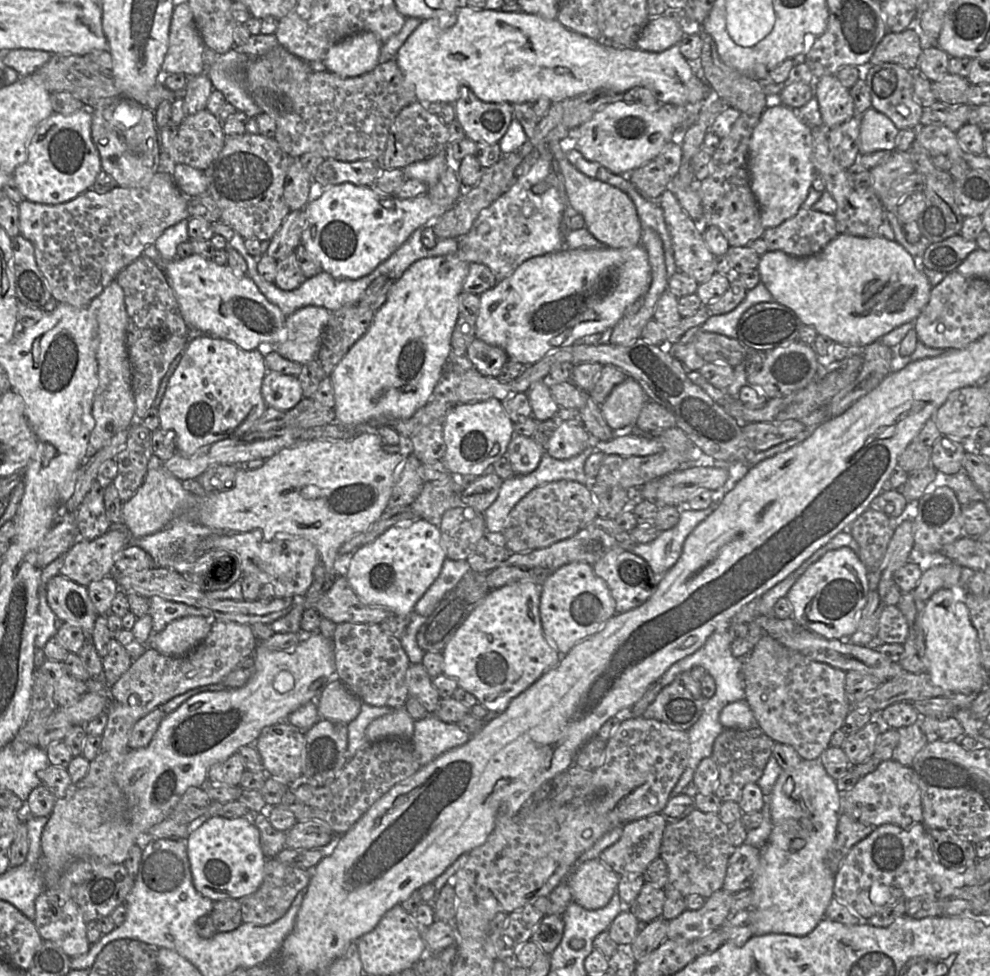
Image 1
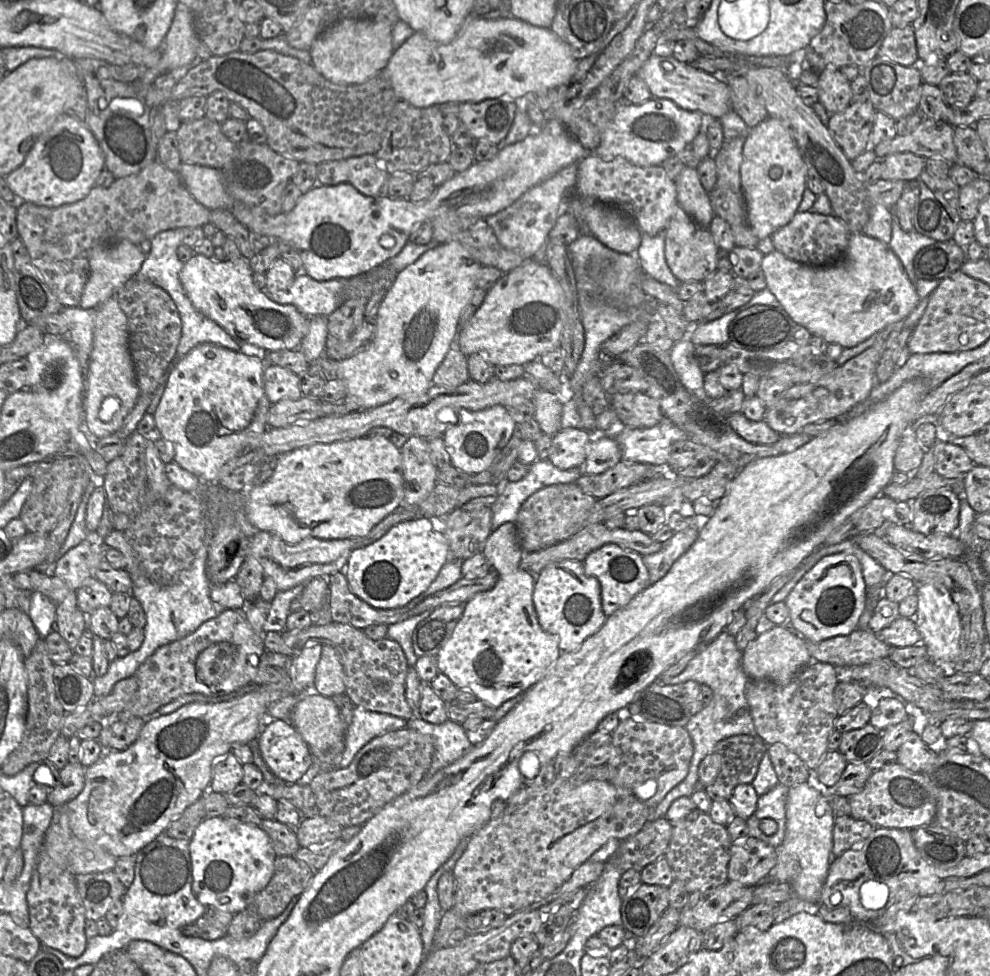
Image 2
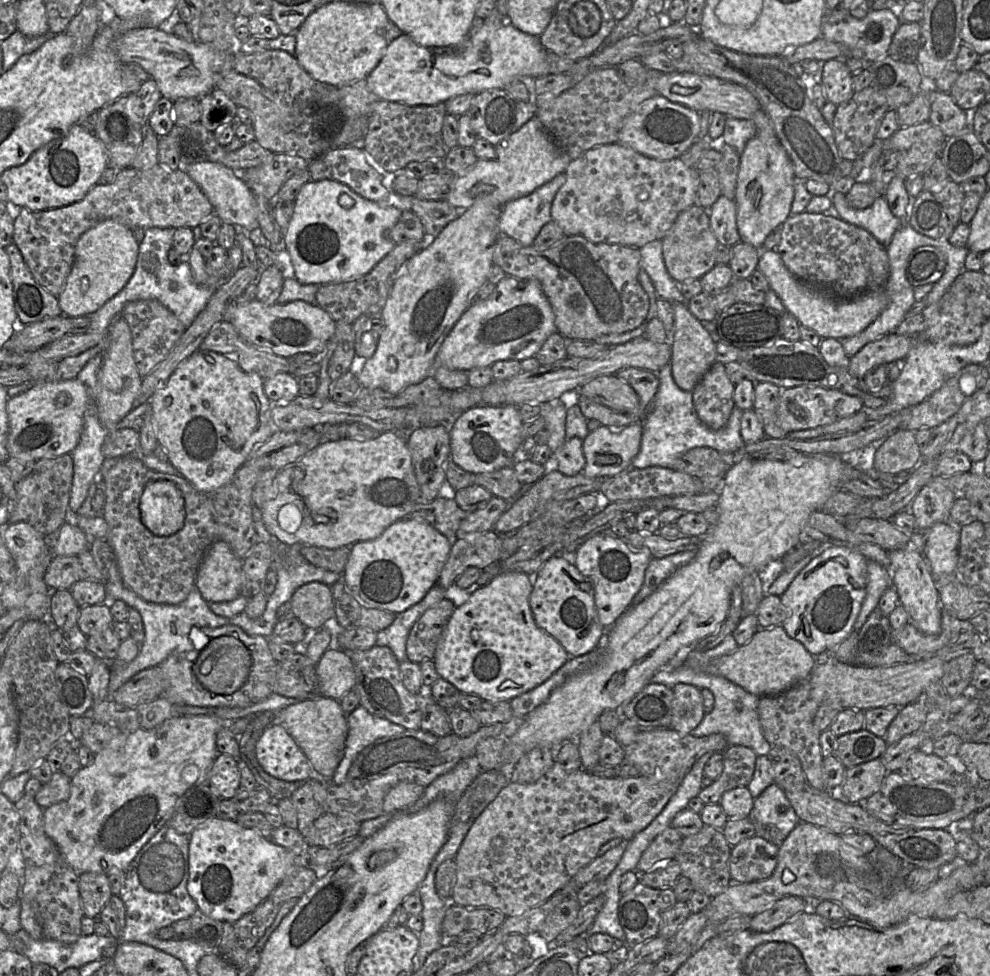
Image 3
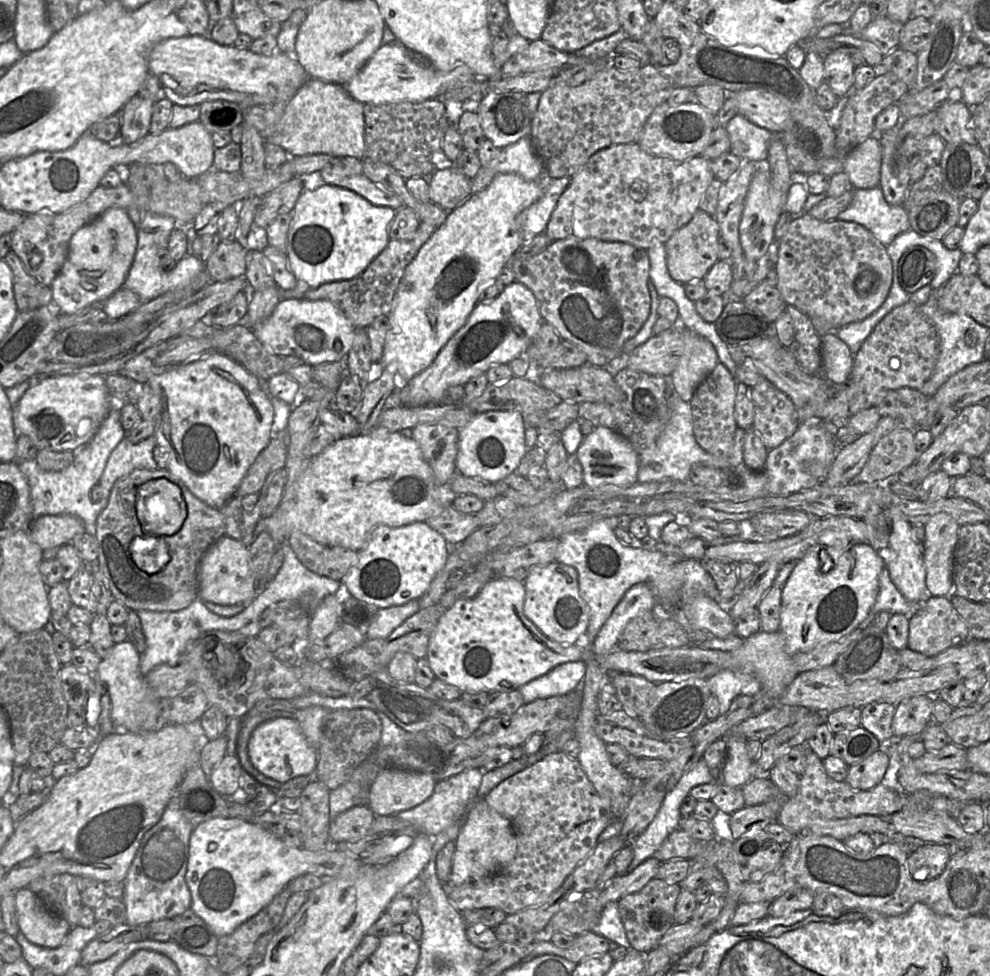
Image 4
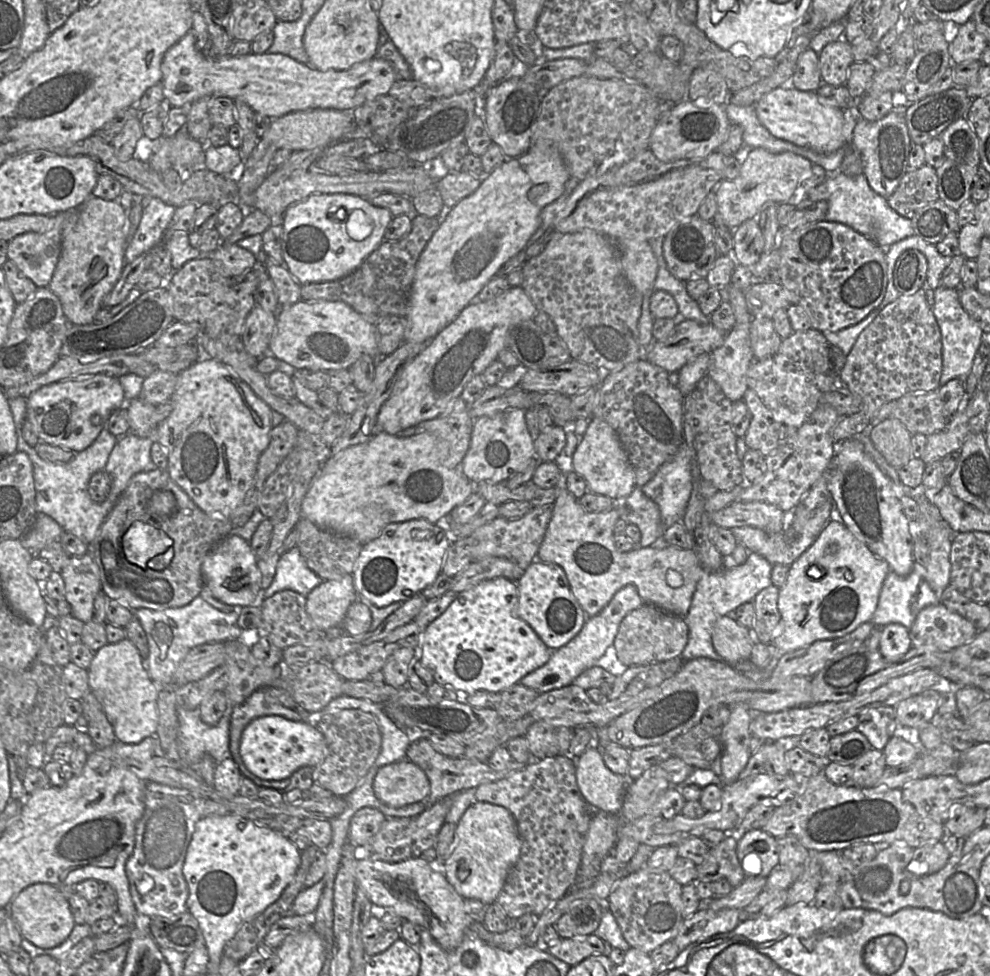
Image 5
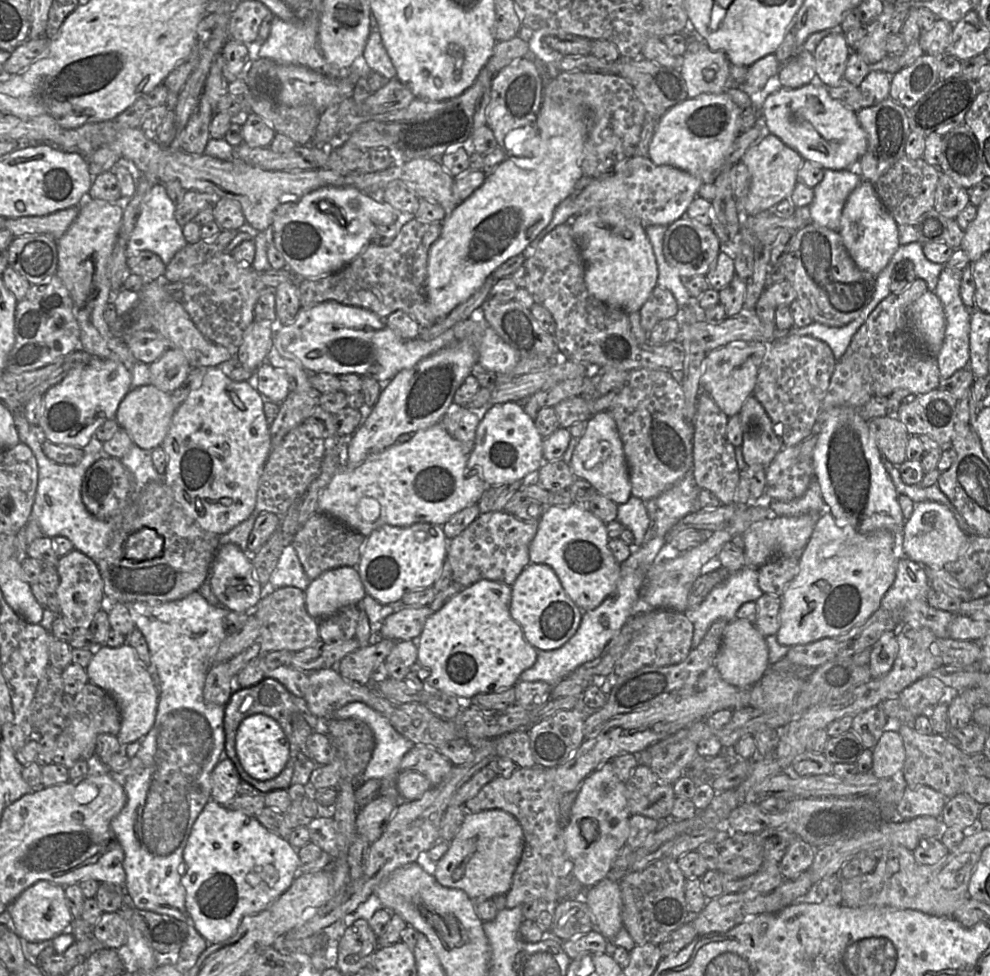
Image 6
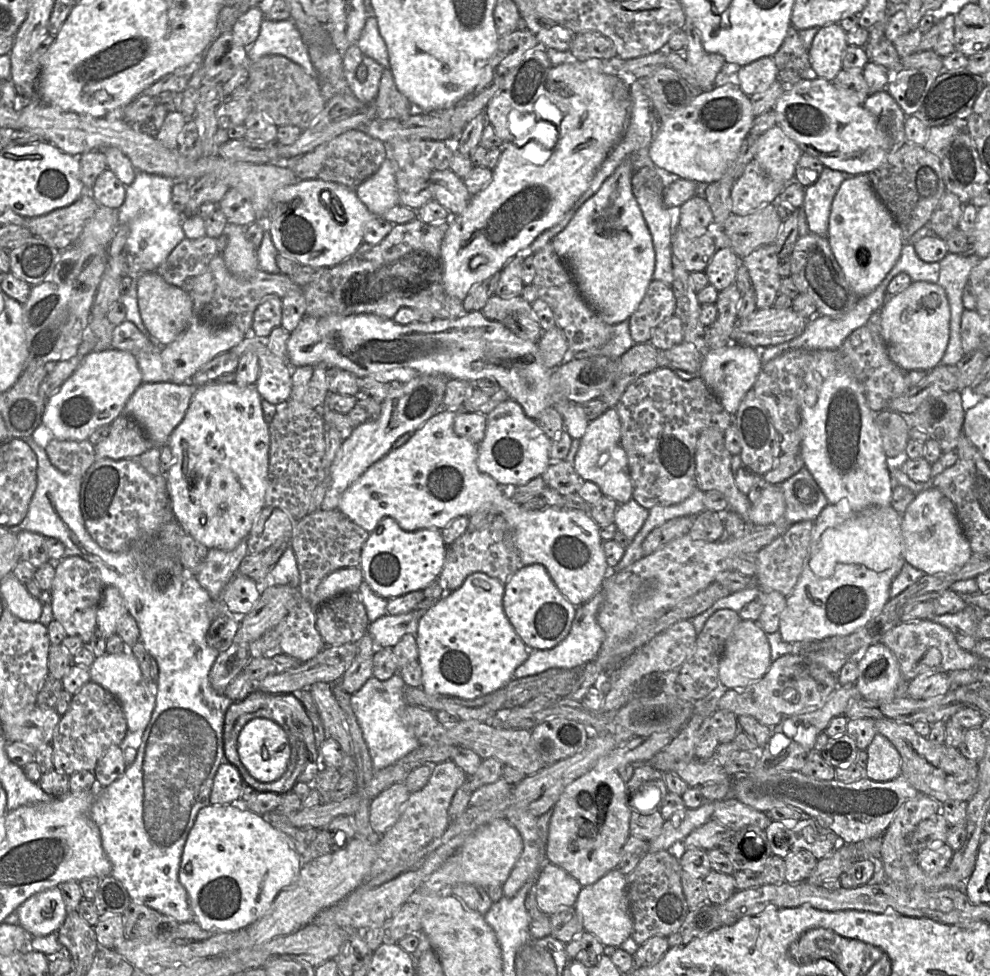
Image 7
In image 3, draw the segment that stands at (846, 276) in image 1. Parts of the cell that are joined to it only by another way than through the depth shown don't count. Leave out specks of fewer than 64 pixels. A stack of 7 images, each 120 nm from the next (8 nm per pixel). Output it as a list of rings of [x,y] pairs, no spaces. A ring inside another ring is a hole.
[[[761,249],[757,268],[765,275],[770,289],[781,299],[786,311],[822,339],[839,340],[858,334],[881,314],[888,303],[884,289],[866,291],[851,298],[839,298],[822,288],[800,281],[787,269],[775,250]]]

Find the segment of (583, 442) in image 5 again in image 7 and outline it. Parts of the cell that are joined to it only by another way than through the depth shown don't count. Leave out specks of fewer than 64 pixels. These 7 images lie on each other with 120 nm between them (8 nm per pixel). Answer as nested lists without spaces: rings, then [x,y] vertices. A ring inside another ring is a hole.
[[[616,407],[608,408],[600,417],[589,423],[580,439],[573,466],[584,481],[597,484],[604,496],[615,500],[619,505],[633,498],[628,457],[621,445],[621,422]]]

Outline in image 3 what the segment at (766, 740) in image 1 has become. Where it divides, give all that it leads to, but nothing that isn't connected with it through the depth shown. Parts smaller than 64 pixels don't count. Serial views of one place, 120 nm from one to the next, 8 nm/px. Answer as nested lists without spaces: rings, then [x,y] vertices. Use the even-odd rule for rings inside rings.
[[[729,745],[723,752],[723,771],[709,786],[697,795],[706,804],[719,803],[722,795],[737,787],[747,787],[751,781],[757,754],[742,745]]]

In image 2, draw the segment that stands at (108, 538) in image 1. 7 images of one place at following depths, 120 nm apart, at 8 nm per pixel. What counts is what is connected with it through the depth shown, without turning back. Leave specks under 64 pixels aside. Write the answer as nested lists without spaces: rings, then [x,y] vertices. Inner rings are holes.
[[[89,534],[88,539],[71,548],[56,561],[51,574],[76,591],[93,575],[93,569],[104,560],[106,548],[110,547],[105,546],[104,540],[95,541]]]

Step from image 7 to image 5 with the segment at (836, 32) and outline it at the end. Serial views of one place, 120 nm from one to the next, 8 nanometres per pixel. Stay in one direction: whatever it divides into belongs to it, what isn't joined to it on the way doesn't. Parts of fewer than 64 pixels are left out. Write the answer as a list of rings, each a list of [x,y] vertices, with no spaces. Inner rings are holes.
[[[840,39],[828,43],[818,54],[822,83],[845,85],[849,68],[854,62],[852,45]]]

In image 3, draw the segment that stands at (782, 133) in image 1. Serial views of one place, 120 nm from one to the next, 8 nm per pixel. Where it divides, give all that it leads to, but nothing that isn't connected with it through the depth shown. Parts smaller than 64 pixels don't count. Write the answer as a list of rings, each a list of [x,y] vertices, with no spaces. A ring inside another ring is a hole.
[[[777,138],[750,139],[740,155],[735,202],[736,224],[741,241],[762,249],[766,237],[791,215],[795,173],[791,159]]]

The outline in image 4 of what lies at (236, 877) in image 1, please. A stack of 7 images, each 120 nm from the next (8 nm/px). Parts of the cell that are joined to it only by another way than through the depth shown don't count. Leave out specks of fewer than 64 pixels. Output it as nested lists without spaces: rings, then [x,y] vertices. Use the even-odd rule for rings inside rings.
[[[212,818],[193,829],[189,840],[189,854],[185,881],[191,893],[191,906],[220,938],[235,931],[242,923],[256,915],[280,893],[289,882],[303,874],[314,874],[322,879],[353,876],[363,860],[353,858],[338,850],[331,842],[327,848],[309,851],[294,848],[260,826],[238,818]]]

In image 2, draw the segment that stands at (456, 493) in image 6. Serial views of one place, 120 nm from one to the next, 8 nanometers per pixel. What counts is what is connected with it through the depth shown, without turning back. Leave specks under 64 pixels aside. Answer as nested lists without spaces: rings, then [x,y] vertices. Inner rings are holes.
[[[362,436],[351,440],[314,444],[278,456],[272,476],[263,484],[246,491],[245,514],[259,531],[278,536],[288,544],[308,537],[339,540],[367,535],[381,520],[403,503],[402,454],[382,436]]]

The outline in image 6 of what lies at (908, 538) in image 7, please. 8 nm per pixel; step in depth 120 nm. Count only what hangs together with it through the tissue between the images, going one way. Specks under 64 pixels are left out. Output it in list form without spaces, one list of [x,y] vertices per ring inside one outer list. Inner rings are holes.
[[[934,501],[914,502],[913,514],[904,525],[902,555],[923,567],[944,568],[946,564],[956,561],[965,551],[968,536],[947,506]]]

